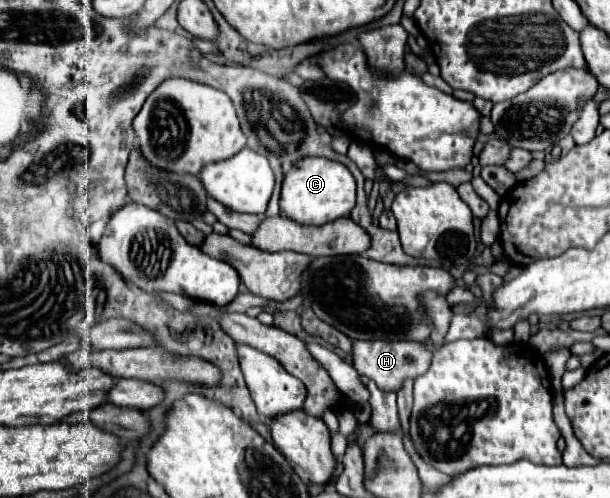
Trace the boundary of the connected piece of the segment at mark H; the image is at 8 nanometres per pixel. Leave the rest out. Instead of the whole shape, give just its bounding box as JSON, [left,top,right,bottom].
[352,341,432,391]

